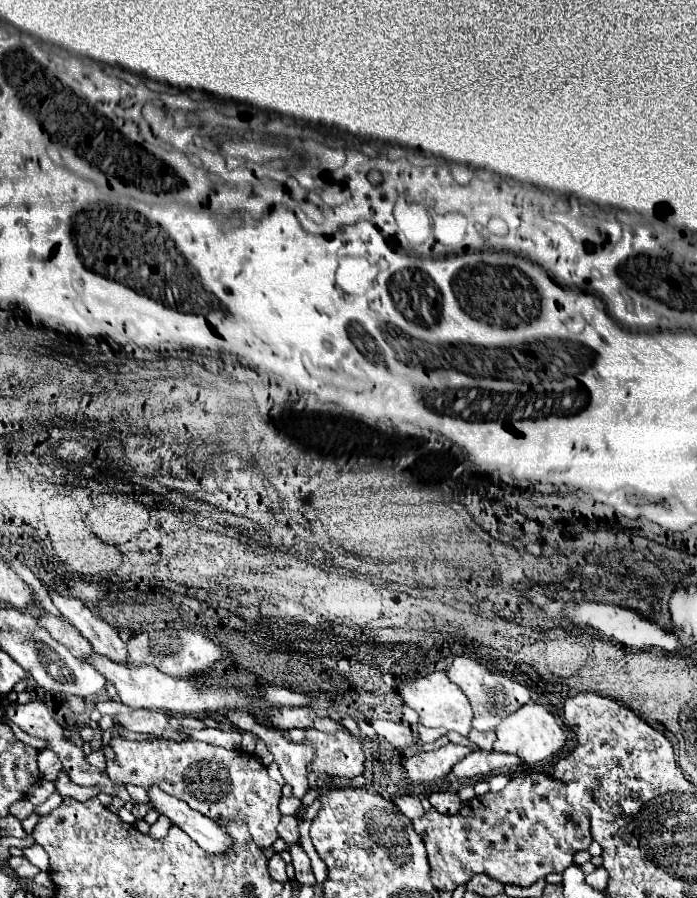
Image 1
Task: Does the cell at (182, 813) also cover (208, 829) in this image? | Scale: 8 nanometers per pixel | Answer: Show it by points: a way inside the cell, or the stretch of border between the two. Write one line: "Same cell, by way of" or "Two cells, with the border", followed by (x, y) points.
Same cell, by way of (192, 822)

